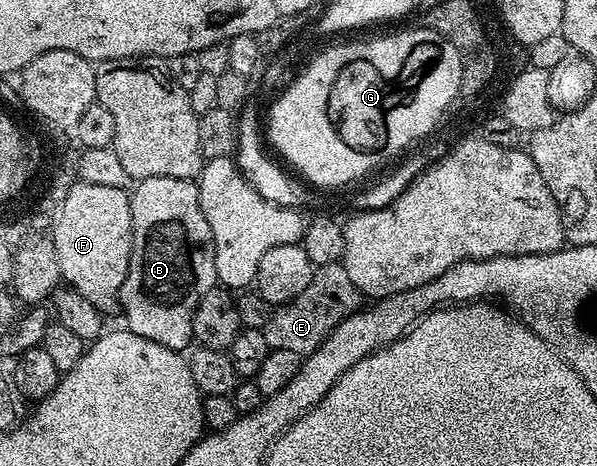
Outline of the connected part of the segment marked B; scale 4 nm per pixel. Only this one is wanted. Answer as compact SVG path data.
M145 178L138 181L134 185L135 192L130 193L131 198L131 253L129 254L129 270L125 274L125 282L119 291L119 308L123 312L123 320L126 331L137 334L141 338L149 338L149 342L157 342L166 348L172 348L174 352L182 353L184 350L190 349L193 344L193 314L197 310L197 306L201 302L201 298L205 298L205 294L209 294L211 288L216 287L217 281L215 279L215 251L213 250L213 230L209 230L209 222L205 222L205 214L201 214L201 202L199 201L199 185L195 180L182 180L181 178Z

